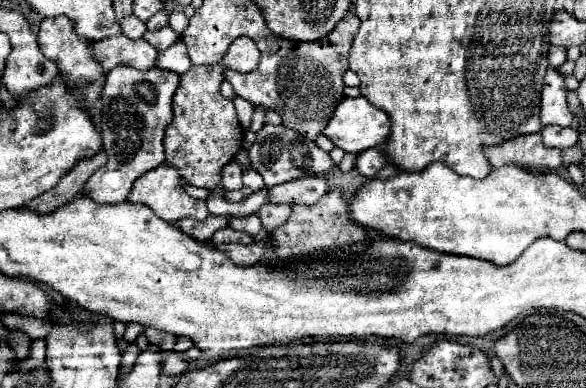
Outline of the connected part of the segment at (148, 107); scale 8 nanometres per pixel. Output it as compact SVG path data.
M114 67L106 75L106 85L102 91L102 139L104 139L104 151L108 153L108 163L100 167L84 185L84 195L96 203L124 203L130 195L132 183L144 175L146 171L158 167L164 163L164 147L162 137L166 125L172 121L172 97L180 83L180 75L174 71L166 71L160 67L152 67L148 71L136 71L136 67Z

